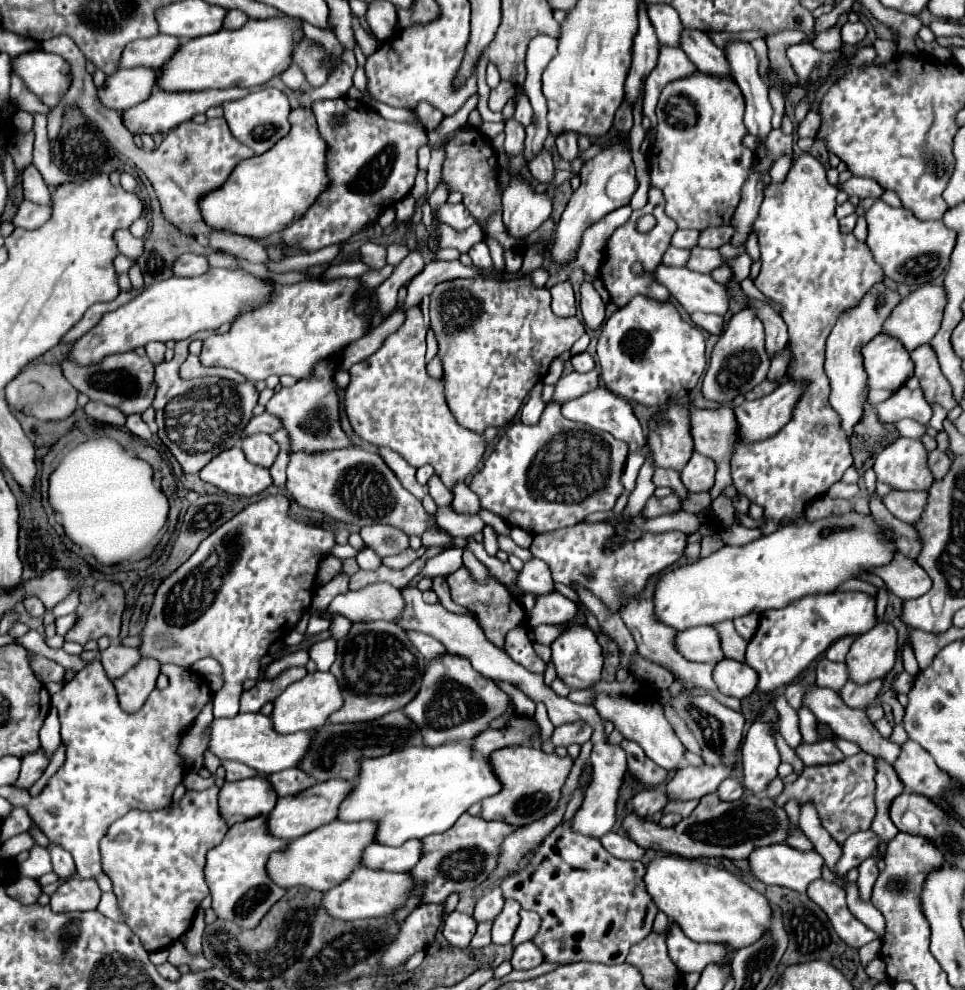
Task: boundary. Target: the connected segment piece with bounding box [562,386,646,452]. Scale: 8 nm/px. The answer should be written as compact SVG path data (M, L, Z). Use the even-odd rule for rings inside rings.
M594 388L578 398L572 398L572 400L566 400L562 402L562 414L568 418L568 420L574 420L574 422L582 422L582 424L588 424L596 430L604 430L604 432L610 432L616 440L622 440L629 446L629 452L634 452L636 448L644 446L646 438L642 434L642 426L638 422L638 418L634 416L632 412L632 406L624 400L624 398L618 398L616 394L612 394L608 388Z

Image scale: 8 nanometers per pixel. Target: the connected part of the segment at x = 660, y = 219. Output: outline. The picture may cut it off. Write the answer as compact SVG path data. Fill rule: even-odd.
M650 188L650 200L648 200L648 204L644 208L632 212L632 218L612 234L612 238L610 238L608 246L606 246L606 252L604 252L604 264L602 264L600 276L602 276L604 286L608 288L608 292L612 296L612 302L618 308L626 306L638 294L642 294L646 298L652 298L656 302L668 302L670 300L670 292L662 284L652 282L650 272L656 270L656 266L662 262L662 254L670 246L670 238L672 238L674 230L676 230L676 222L670 220L670 218L666 218L666 214L664 214L664 198L662 198L662 192L658 188ZM646 214L652 214L656 218L656 226L650 232L638 232L636 230L636 222L638 222L638 218L642 218ZM634 262L642 262L644 264L644 270L646 272L642 276L632 274L630 266Z

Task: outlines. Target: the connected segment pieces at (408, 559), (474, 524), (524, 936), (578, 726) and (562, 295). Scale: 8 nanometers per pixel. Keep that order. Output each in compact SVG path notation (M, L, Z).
M420 548L420 550L404 550L402 554L396 554L396 556L388 556L388 558L384 558L382 562L384 562L384 566L388 566L388 568L392 568L392 570L402 570L402 568L406 568L406 566L410 566L420 554L424 552L424 548Z
M444 506L444 508L438 508L438 512L442 512L442 528L448 530L452 536L474 536L478 532L482 532L482 528L486 526L482 522L480 516L464 516L464 514L456 514L452 506Z
M520 910L520 918L522 918L522 920L520 920L518 930L516 930L514 938L512 938L512 944L514 944L514 946L532 940L534 934L536 934L536 930L538 930L538 922L540 922L538 914L536 914L536 912L530 912L530 910Z
M566 722L556 726L552 734L554 746L570 746L570 744L584 744L592 738L592 726L586 722Z
M558 282L550 288L552 292L552 310L558 316L576 316L576 298L570 282Z

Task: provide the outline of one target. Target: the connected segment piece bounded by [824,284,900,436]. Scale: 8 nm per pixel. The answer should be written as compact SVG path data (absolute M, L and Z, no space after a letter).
M876 286L874 290L870 290L870 294L866 294L866 298L860 302L860 306L856 306L854 310L846 310L846 314L842 314L836 322L836 326L832 328L828 342L826 342L826 376L830 380L830 396L828 402L830 406L836 410L836 414L840 416L840 424L842 430L846 432L846 436L852 434L854 426L862 420L864 414L864 404L866 404L866 396L868 396L868 378L862 366L862 346L866 342L870 342L876 334L882 332L882 324L884 320L890 316L890 312L894 310L894 306L900 302L898 292L890 290L888 286Z

